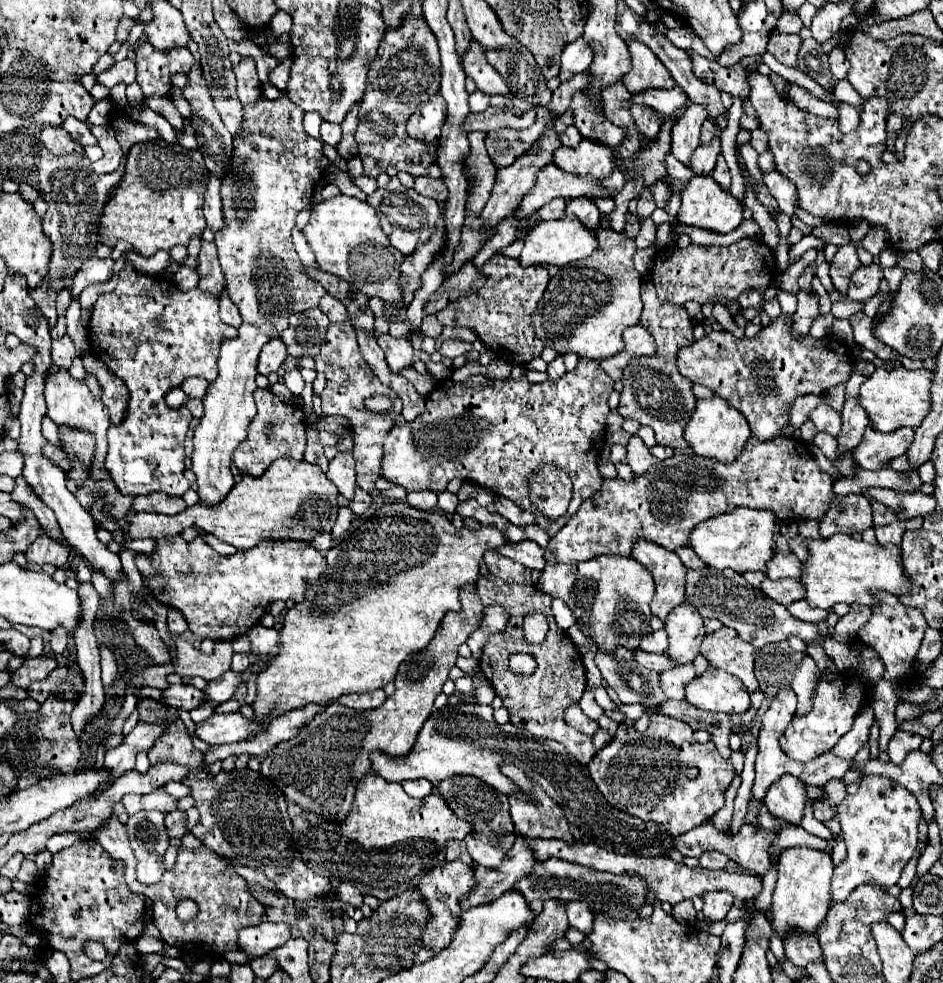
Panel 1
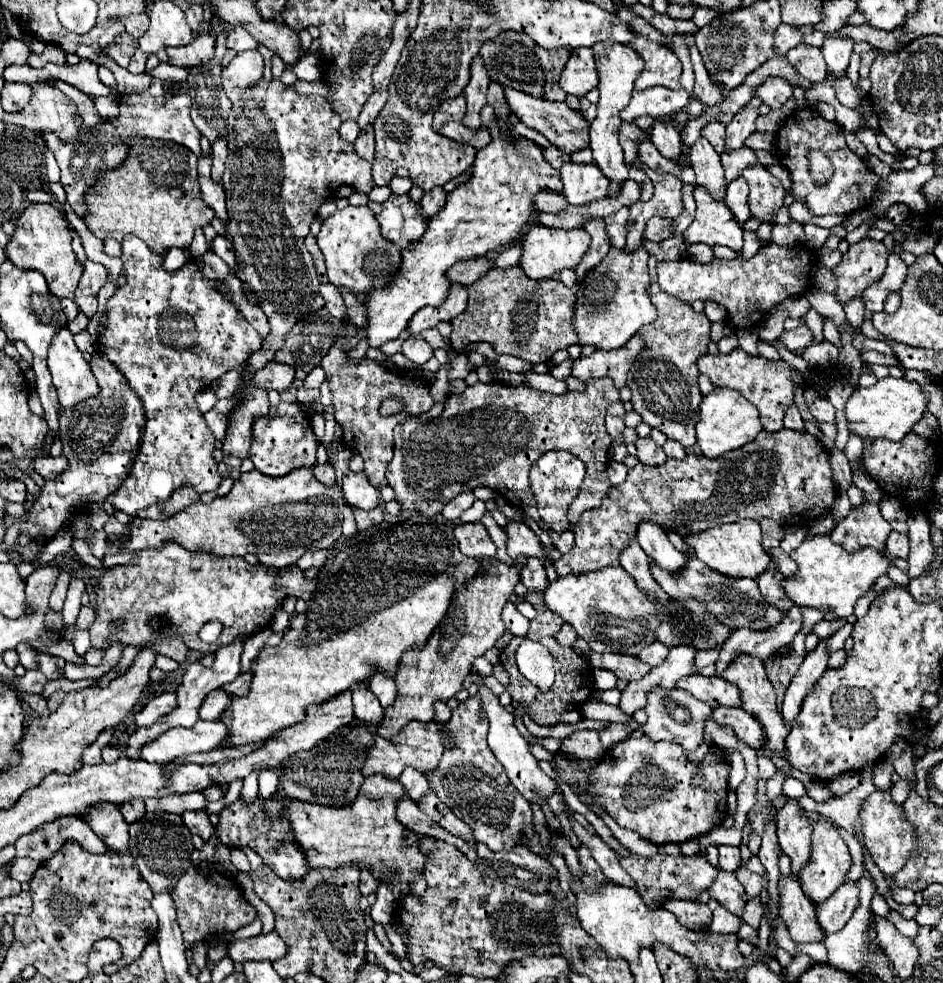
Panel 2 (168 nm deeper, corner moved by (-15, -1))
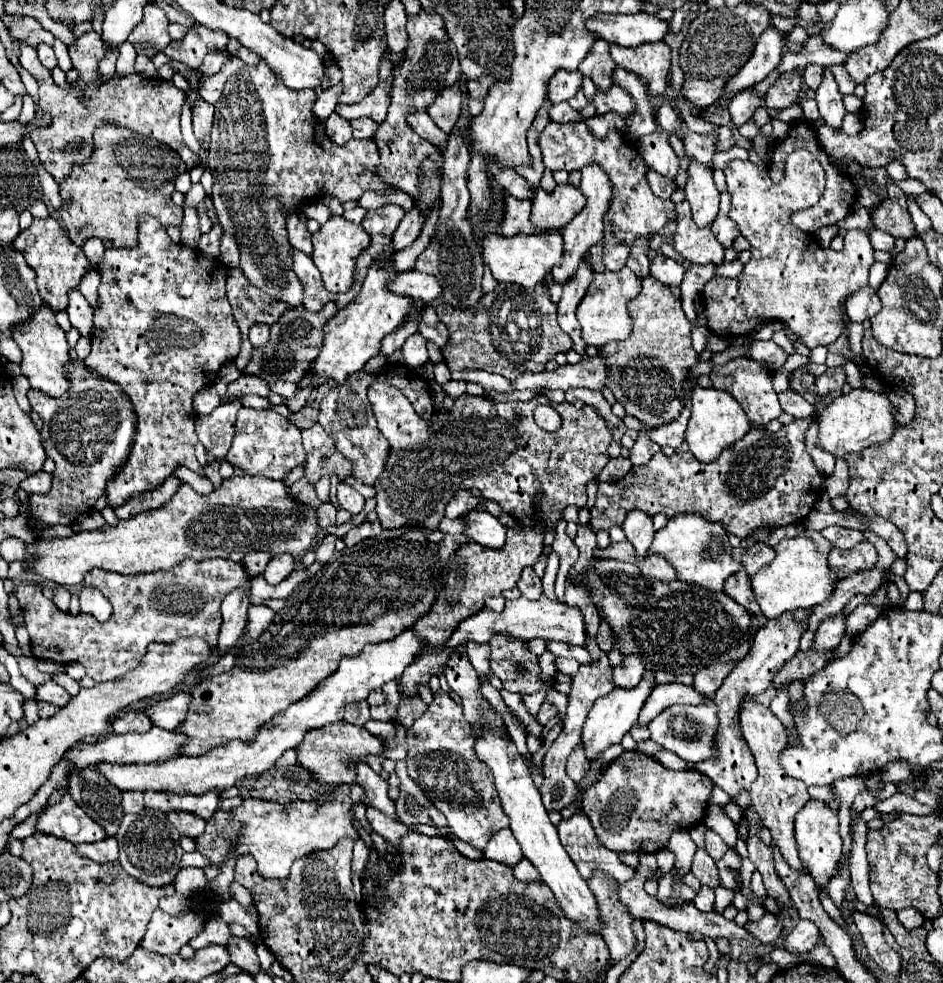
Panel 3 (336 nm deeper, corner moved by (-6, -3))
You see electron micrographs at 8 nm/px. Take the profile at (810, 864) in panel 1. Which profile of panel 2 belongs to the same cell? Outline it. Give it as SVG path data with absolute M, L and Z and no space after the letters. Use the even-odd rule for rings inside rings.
M821 816L819 820L813 822L813 832L811 832L811 862L803 868L799 874L799 884L803 892L815 900L817 904L825 902L843 882L847 870L851 868L851 854L845 844L845 840L839 836L837 824L833 824L829 818Z

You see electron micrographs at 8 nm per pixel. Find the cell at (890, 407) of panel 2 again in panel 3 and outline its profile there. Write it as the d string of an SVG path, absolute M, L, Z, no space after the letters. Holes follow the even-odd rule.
M850 390L848 394L838 396L818 420L820 424L820 446L834 456L844 456L848 452L858 452L872 444L888 442L894 434L894 430L900 426L896 420L898 408L888 400L884 392L874 390Z

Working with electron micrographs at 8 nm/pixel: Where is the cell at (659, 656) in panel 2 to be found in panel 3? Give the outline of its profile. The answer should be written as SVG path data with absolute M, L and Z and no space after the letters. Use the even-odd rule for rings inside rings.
M628 654L624 660L614 668L614 684L618 688L632 688L640 682L644 674L644 662L638 654Z

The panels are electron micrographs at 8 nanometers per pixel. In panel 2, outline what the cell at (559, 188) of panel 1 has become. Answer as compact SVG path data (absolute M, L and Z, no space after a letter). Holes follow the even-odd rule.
M511 112L507 116L507 124L505 130L499 126L499 120L493 118L485 128L491 134L491 142L483 148L477 150L475 156L475 164L473 164L473 178L469 178L467 184L457 186L449 196L447 196L447 204L445 208L433 216L429 220L427 232L423 236L423 240L419 240L419 244L415 244L415 248L403 248L401 256L403 256L403 266L399 266L399 272L395 274L395 280L391 280L391 288L375 288L371 292L367 292L365 298L365 308L367 308L367 330L365 330L365 338L369 340L371 348L381 348L385 342L397 340L399 332L403 332L409 324L409 320L413 318L413 314L417 310L421 310L423 306L439 306L445 300L445 294L449 290L449 280L445 278L445 272L459 260L463 258L477 258L481 254L487 254L491 250L497 250L503 244L509 244L511 240L519 238L523 234L523 230L527 228L529 218L535 212L535 204L533 204L533 196L543 190L555 190L561 192L563 184L559 178L559 172L545 160L541 158L541 150L517 136L513 132L513 126L519 122L519 118Z

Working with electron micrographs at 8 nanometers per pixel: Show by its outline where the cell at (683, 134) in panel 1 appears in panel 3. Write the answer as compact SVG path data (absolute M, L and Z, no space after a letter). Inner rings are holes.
M690 158L690 166L686 170L688 184L684 188L686 200L692 206L692 216L698 226L712 224L718 214L718 202L720 192L712 180L712 170L698 162L696 158Z

